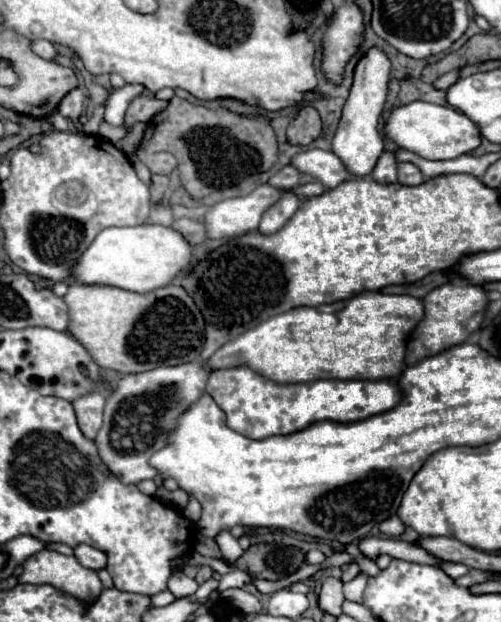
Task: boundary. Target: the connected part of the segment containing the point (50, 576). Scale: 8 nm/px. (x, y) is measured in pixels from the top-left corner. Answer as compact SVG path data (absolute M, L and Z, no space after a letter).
M47 549L31 555L23 563L19 583L33 583L33 585L49 583L81 601L87 601L89 597L89 603L93 603L103 591L103 583L99 581L97 571L79 565L75 557L67 557Z

